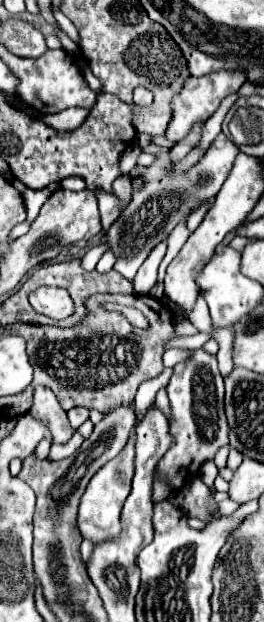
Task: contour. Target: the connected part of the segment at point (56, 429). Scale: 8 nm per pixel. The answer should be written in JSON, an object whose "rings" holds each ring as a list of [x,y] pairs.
{"rings":[[[38,386],[34,390],[34,404],[32,404],[30,414],[34,418],[38,418],[38,420],[44,420],[44,424],[48,426],[48,430],[52,434],[52,442],[66,444],[72,438],[74,430],[68,424],[66,412],[58,404],[58,400],[56,400],[56,396],[54,396],[54,392],[50,388]]]}

